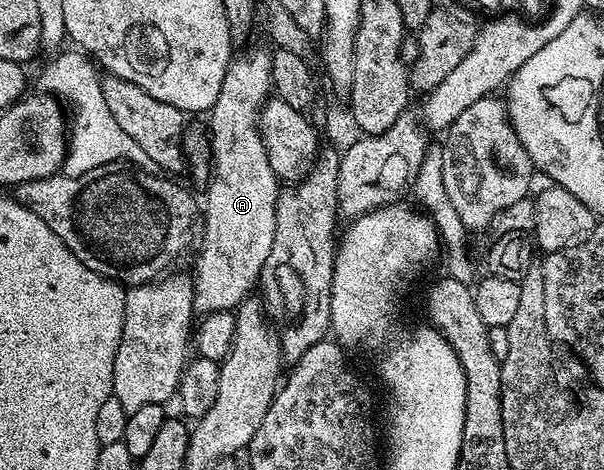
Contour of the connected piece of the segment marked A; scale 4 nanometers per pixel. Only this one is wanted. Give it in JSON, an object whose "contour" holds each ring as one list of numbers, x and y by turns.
{"contour":[[251,47,229,63,222,93,207,116,210,178,208,200,202,203,204,240,192,281,192,309,200,317,215,311,235,312,257,286,266,257,270,257,270,245,274,245,278,180,270,169,258,126,260,109,272,91,272,56,269,48]]}

